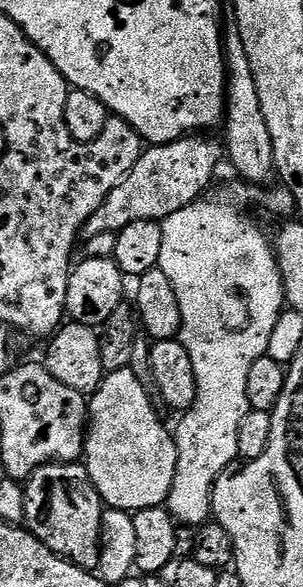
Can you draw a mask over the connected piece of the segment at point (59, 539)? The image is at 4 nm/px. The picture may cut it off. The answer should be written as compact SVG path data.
M84 463L44 464L24 481L24 527L47 550L75 566L97 570L100 566L100 522L103 505Z

